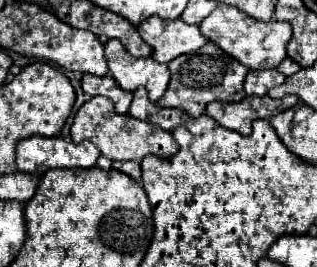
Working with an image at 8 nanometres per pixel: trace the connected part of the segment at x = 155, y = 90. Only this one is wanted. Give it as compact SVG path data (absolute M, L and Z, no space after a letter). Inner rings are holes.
M110 39L104 49L110 75L124 91L136 91L138 87L146 87L150 101L158 101L164 95L170 79L168 65L160 65L150 57L136 59L128 55L122 43L116 39Z

